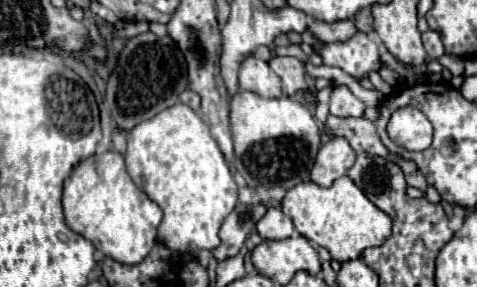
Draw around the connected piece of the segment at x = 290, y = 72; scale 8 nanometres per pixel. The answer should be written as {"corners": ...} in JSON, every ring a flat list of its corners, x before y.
{"corners":[[273,57,269,61,269,67,281,77,283,93,285,95,297,95,299,91,307,89,305,85,305,65,295,57]]}

